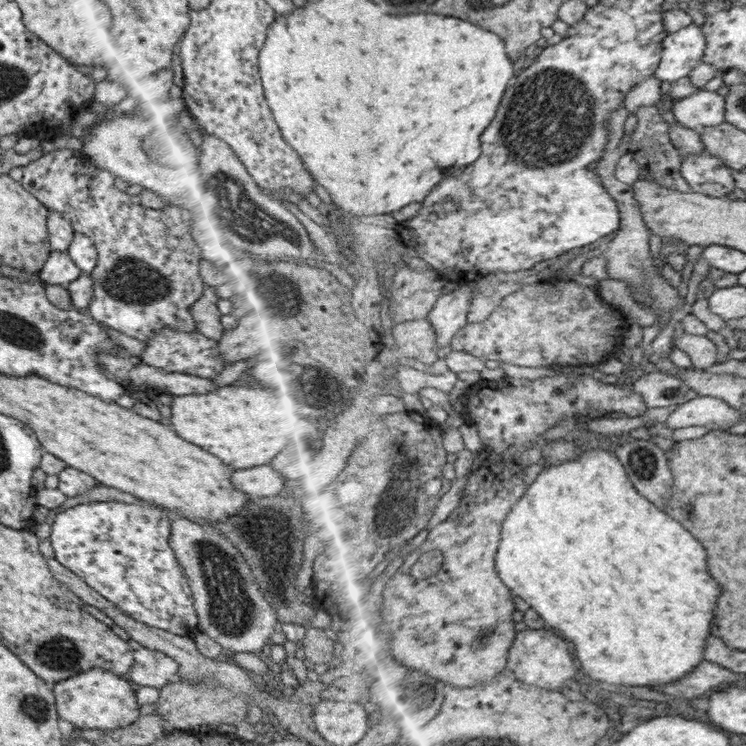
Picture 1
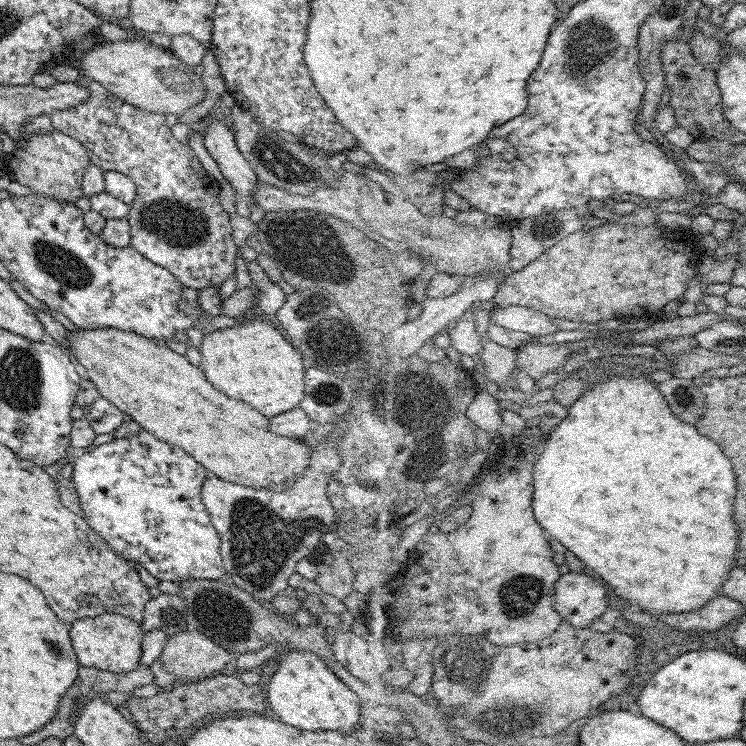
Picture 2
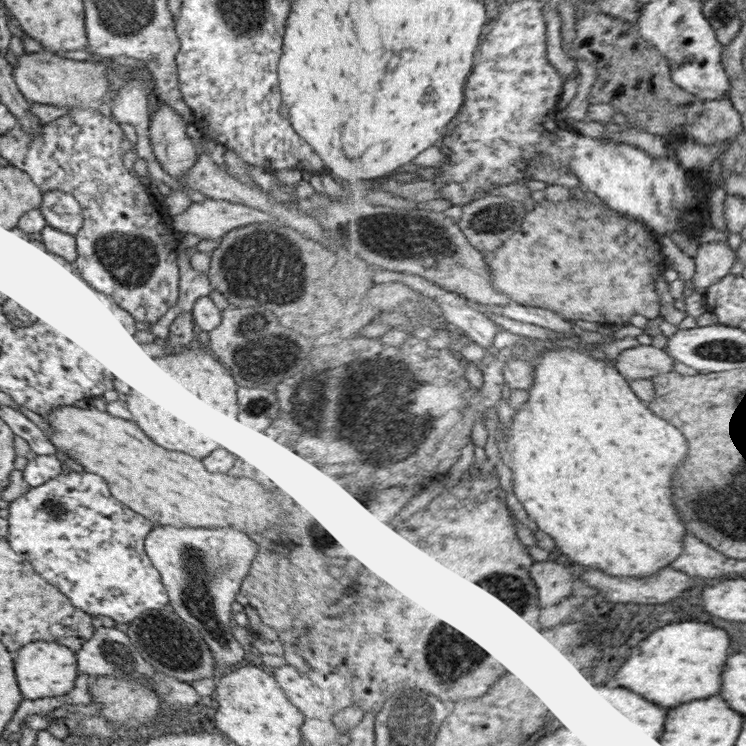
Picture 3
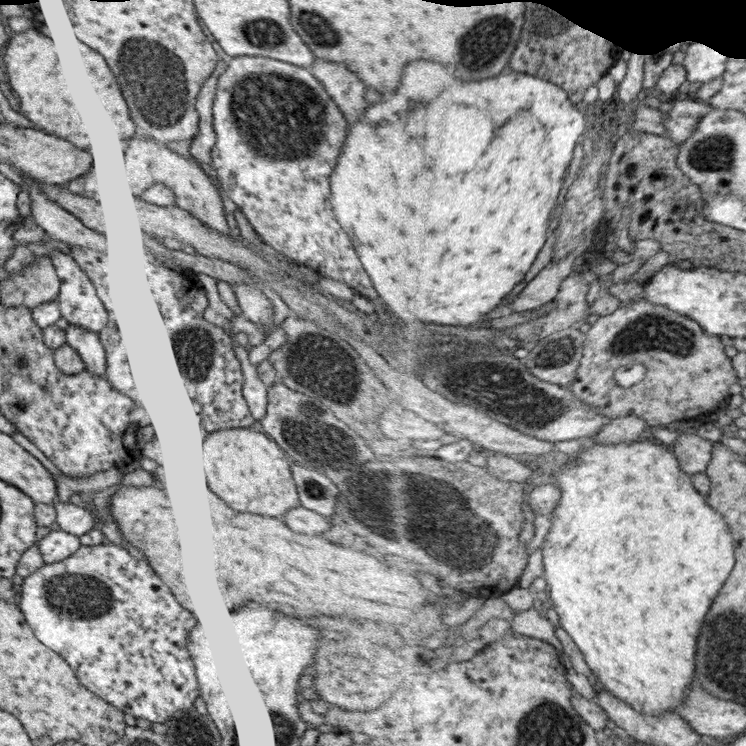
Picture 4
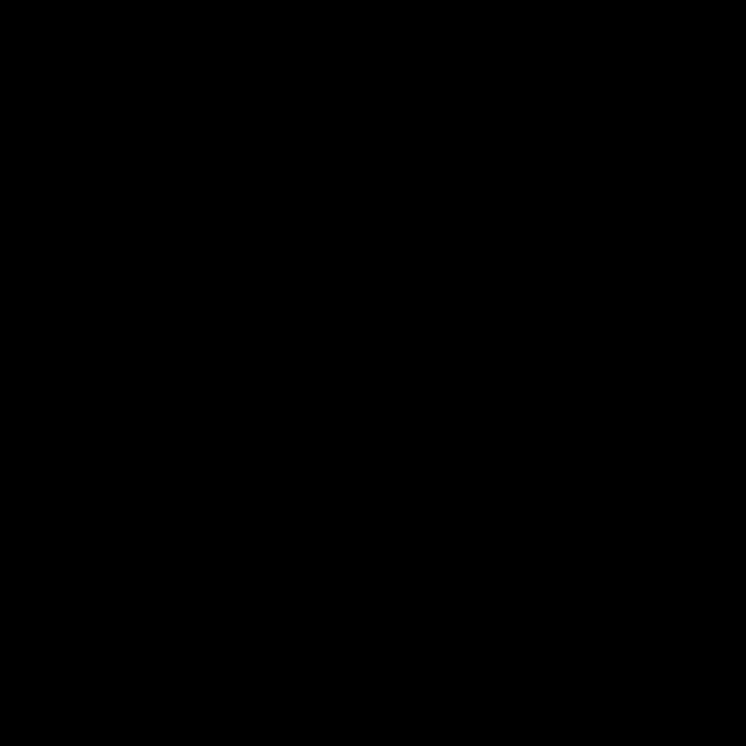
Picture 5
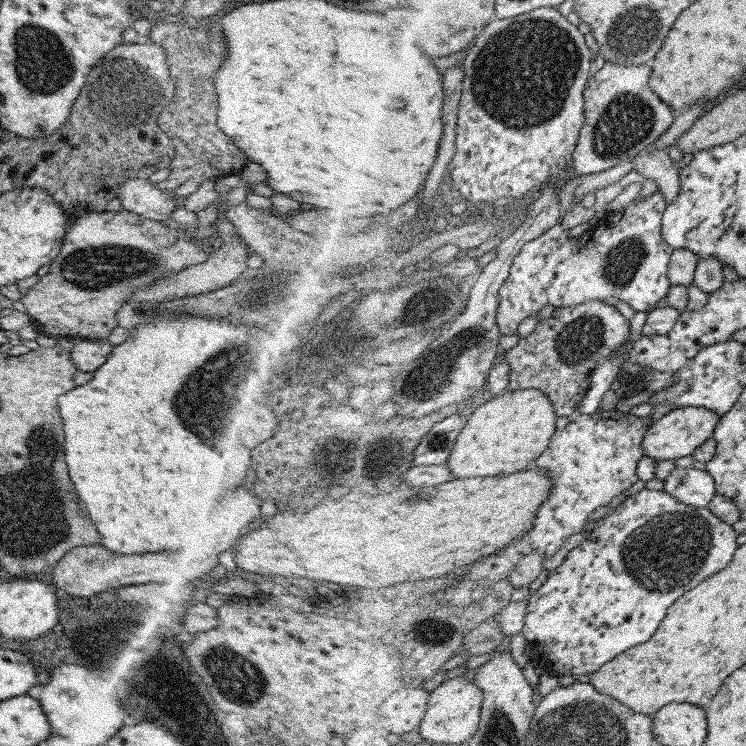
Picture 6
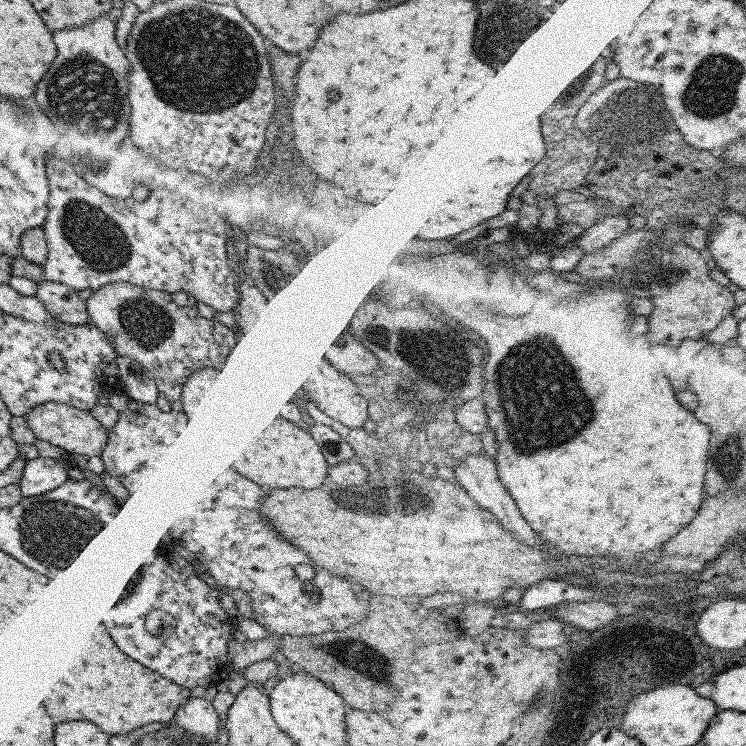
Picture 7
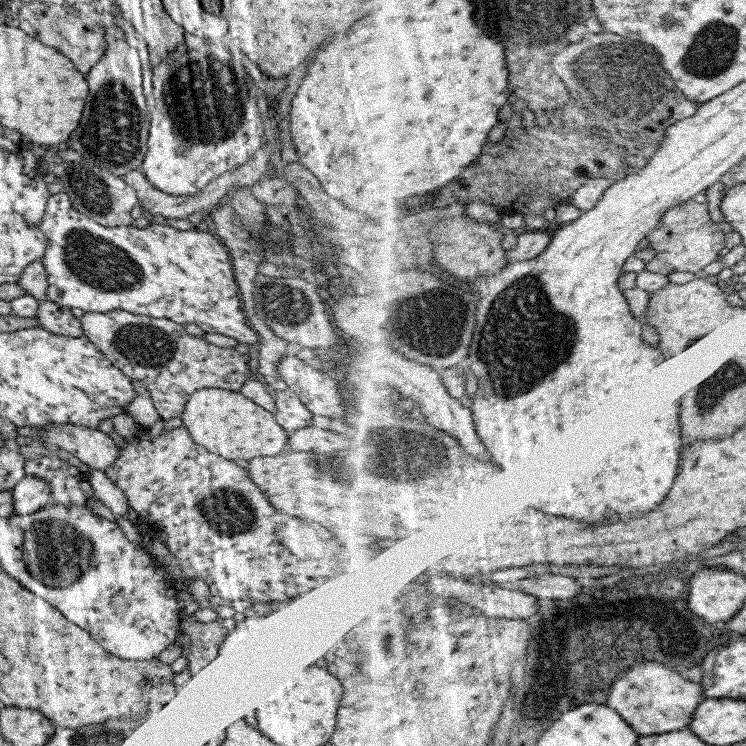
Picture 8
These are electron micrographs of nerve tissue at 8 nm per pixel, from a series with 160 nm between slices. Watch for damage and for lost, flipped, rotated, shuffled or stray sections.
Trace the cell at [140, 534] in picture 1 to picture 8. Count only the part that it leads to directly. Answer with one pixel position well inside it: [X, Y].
[85, 566]

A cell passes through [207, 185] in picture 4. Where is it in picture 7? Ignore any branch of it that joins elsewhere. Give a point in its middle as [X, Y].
[89, 102]

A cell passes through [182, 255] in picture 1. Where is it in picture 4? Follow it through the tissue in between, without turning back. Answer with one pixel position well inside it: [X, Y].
[196, 357]

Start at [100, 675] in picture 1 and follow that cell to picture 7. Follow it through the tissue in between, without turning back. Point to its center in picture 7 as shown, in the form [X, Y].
[79, 744]

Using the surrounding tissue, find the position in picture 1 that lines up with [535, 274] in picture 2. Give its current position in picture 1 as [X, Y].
[490, 322]

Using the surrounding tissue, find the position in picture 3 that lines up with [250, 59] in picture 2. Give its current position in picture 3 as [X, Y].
[218, 72]

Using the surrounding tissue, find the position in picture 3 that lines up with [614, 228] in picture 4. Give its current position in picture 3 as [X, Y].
[552, 102]

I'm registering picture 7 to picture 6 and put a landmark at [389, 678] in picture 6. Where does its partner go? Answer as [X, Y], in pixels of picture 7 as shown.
[385, 701]

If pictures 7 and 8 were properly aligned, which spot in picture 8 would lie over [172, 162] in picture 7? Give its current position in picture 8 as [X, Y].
[191, 195]

